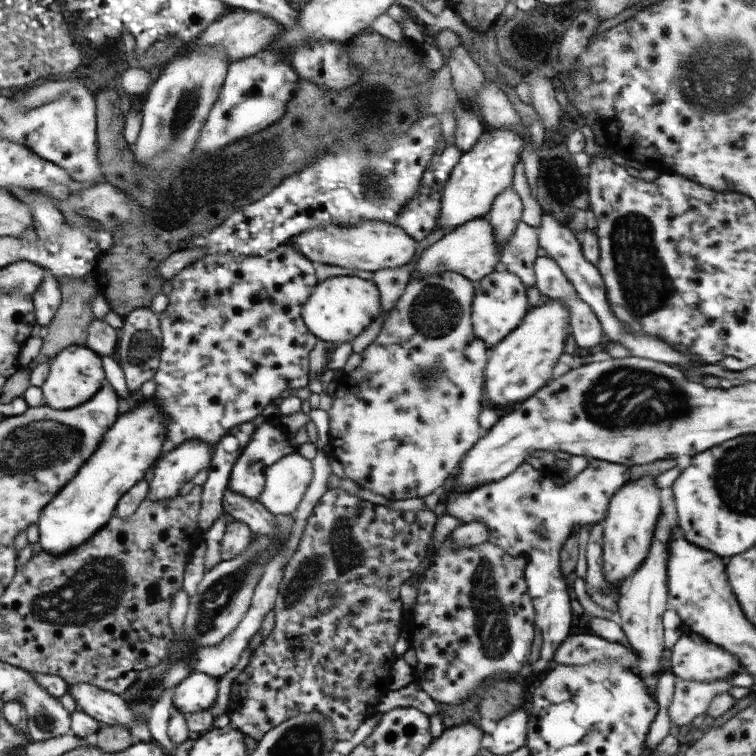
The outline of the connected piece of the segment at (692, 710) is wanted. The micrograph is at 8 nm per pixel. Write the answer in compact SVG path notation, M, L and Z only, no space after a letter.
M742 672L735 674L731 681L723 679L710 683L682 681L677 678L673 700L668 708L672 725L691 725L697 717L707 715L708 708L717 695L726 693L732 687L753 689L753 685L752 676Z

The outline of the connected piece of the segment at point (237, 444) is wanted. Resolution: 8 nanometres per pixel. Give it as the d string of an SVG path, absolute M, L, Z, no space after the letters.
M252 422L232 428L214 448L213 456L207 467L208 477L201 495L199 523L194 529L208 531L216 520L225 512L223 499L228 489L231 473L244 451L251 442L255 426Z

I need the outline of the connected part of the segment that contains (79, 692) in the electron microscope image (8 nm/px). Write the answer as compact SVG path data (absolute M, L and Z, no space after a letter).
M89 683L68 685L67 693L76 701L77 709L94 718L99 724L119 725L130 730L135 721L147 724L148 717L136 715L120 695L101 690Z

